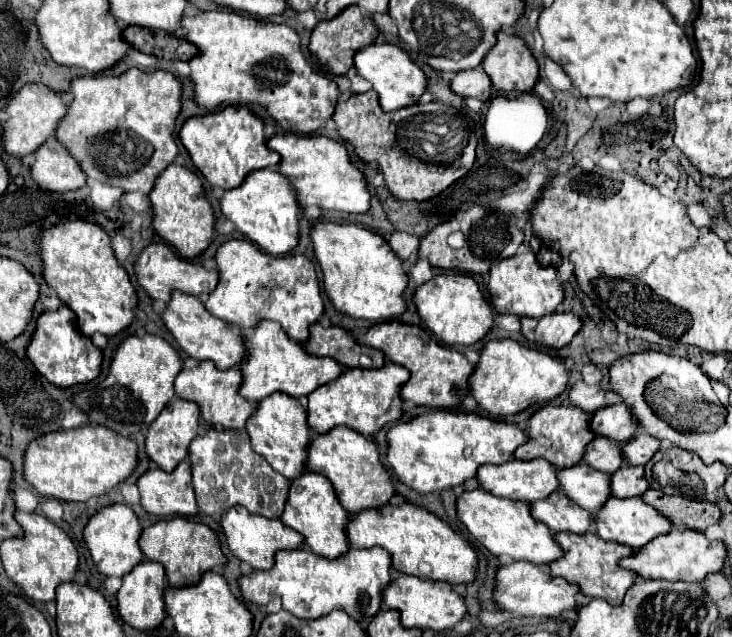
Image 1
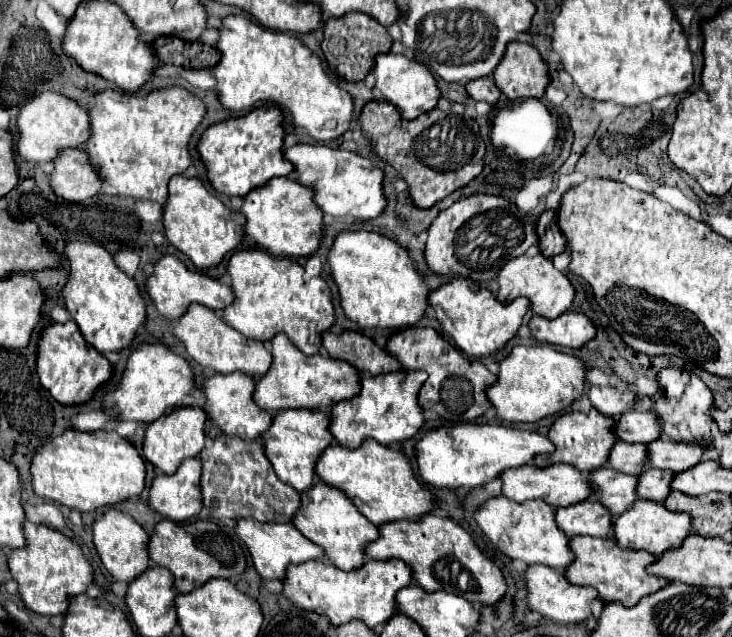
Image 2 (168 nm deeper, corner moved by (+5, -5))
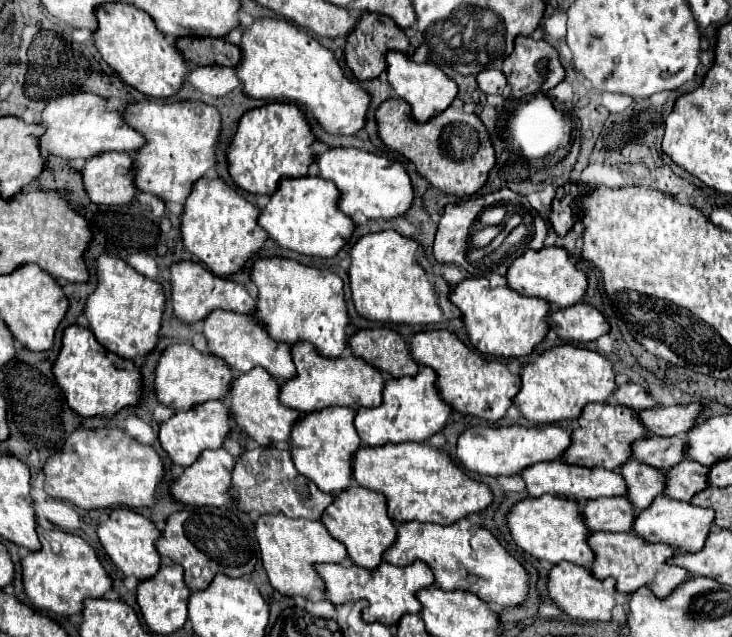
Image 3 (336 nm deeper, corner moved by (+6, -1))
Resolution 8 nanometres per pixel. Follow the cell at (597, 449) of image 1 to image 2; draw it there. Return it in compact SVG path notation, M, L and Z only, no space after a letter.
M615 442L607 456L607 466L619 470L621 474L639 474L647 464L647 446L645 444L627 444Z

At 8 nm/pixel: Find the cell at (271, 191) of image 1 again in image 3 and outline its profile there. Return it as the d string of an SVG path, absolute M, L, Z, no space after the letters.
M322 176L284 178L286 182L270 196L270 204L260 214L260 226L276 240L282 248L294 250L306 256L332 258L352 238L354 222L350 216L338 210L338 186Z

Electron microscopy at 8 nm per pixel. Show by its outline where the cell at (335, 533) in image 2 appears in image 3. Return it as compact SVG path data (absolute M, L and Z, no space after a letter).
M352 486L340 492L324 512L322 522L336 540L344 542L352 562L362 568L378 568L384 560L384 552L394 546L398 534L394 520L386 512L386 496L362 486Z

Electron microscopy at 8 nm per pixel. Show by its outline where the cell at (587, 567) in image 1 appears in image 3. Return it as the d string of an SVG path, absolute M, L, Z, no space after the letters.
M594 532L588 542L596 554L596 560L592 564L592 574L600 580L608 576L616 578L618 592L632 594L634 590L646 586L658 598L666 598L666 594L674 592L690 576L688 570L668 564L668 560L674 556L676 550L662 542L652 544L638 538L636 534L616 534L616 532Z

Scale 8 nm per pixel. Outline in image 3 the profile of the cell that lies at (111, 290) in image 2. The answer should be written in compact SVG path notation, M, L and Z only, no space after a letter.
M100 256L96 260L98 270L98 288L88 296L86 302L86 318L90 320L90 328L96 340L110 352L120 358L136 358L150 354L158 340L164 316L164 288L160 282L154 282L142 274L138 274L130 264L122 258Z

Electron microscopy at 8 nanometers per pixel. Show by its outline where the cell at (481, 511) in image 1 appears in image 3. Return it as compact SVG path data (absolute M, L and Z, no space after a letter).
M544 494L540 498L526 498L512 508L506 520L514 542L538 560L548 560L552 564L568 560L586 568L594 562L594 552L588 546L588 536L592 532L584 524L582 508L578 502L566 502L564 498L550 494Z

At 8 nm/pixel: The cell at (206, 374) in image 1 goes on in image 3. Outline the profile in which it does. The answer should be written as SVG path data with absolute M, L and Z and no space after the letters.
M258 366L246 374L240 374L234 380L234 386L230 392L230 408L234 412L236 424L244 428L248 436L256 440L260 446L290 442L292 426L300 418L298 410L290 410L282 406L282 402L278 402L278 390L280 390L280 382L274 380L274 376L270 376L266 370Z

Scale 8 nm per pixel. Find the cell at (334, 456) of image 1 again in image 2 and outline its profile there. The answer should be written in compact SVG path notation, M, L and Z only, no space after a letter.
M365 440L355 450L329 446L321 452L321 458L317 458L315 468L317 476L325 484L345 492L361 510L361 514L375 526L393 520L411 520L433 508L433 498L429 490L425 490L415 478L409 460L401 452L387 448L375 440Z

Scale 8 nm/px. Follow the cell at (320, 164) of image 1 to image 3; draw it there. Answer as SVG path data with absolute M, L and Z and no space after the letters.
M332 148L328 150L324 156L318 156L318 166L320 166L320 174L332 182L336 182L338 190L342 192L340 196L340 210L348 216L352 216L354 212L362 212L368 218L398 218L404 216L414 200L414 188L410 182L408 172L404 170L404 166L400 162L392 162L384 156L376 156L372 152L364 152L364 150L356 150L356 148Z

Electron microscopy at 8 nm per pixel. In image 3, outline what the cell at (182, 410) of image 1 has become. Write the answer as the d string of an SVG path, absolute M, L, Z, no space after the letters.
M212 400L212 402L204 402L200 406L196 406L194 410L186 410L186 412L178 412L176 416L172 416L170 420L160 424L160 444L162 448L168 452L170 460L174 464L180 466L192 466L198 460L198 454L202 450L216 450L222 448L226 436L232 432L232 410L222 404L220 400Z

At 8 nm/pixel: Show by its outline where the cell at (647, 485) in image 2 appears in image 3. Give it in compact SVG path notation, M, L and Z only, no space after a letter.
M684 460L678 466L672 466L666 472L666 496L682 500L682 502L690 502L694 494L702 492L708 488L708 474L710 468L692 462L692 460Z

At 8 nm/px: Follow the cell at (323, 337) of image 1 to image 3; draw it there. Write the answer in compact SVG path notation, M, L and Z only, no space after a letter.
M390 328L360 330L350 338L350 350L356 358L378 366L386 376L402 378L418 374L418 364L408 344Z

